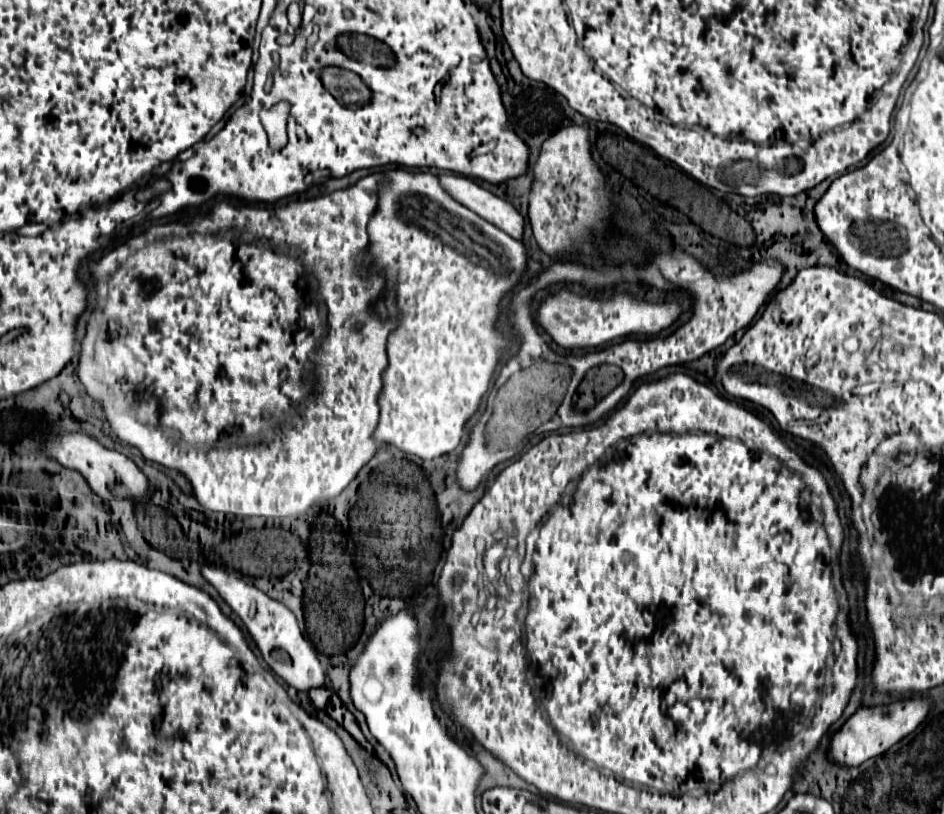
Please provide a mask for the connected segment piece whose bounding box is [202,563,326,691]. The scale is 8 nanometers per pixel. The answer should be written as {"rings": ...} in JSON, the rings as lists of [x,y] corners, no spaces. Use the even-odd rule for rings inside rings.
{"rings":[[[204,563],[202,571],[204,571],[206,581],[216,587],[220,597],[242,619],[244,627],[248,629],[254,643],[258,645],[262,659],[278,677],[282,677],[290,687],[294,687],[298,691],[310,691],[314,687],[324,687],[326,673],[318,661],[318,655],[316,655],[314,647],[310,645],[310,641],[304,639],[304,635],[296,623],[296,617],[292,615],[292,611],[288,607],[284,607],[280,601],[270,599],[266,593],[256,589],[254,585],[244,583],[242,577],[228,573],[224,567],[214,567],[214,565]]]}

